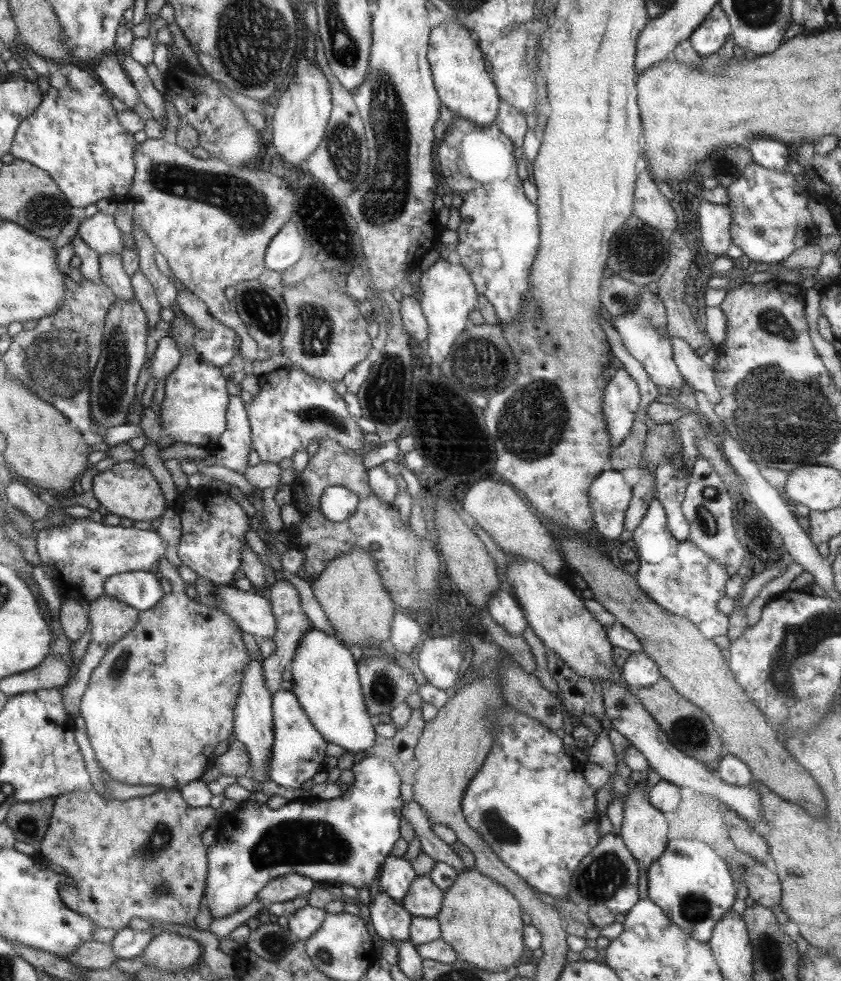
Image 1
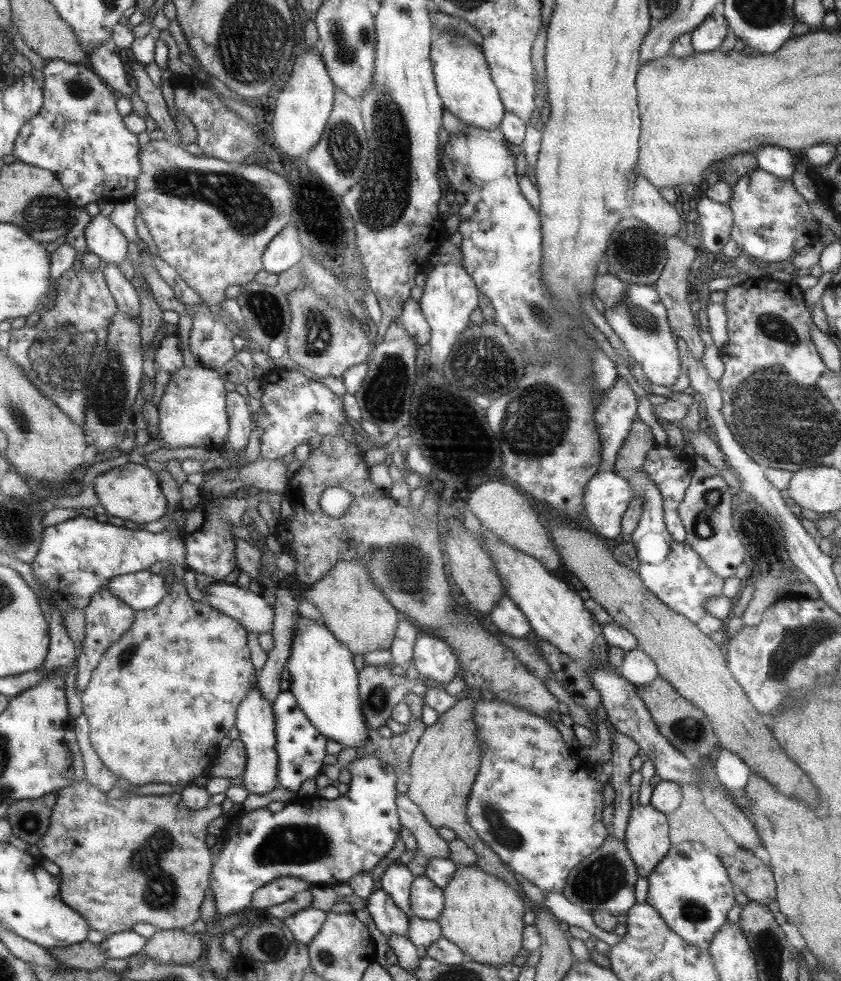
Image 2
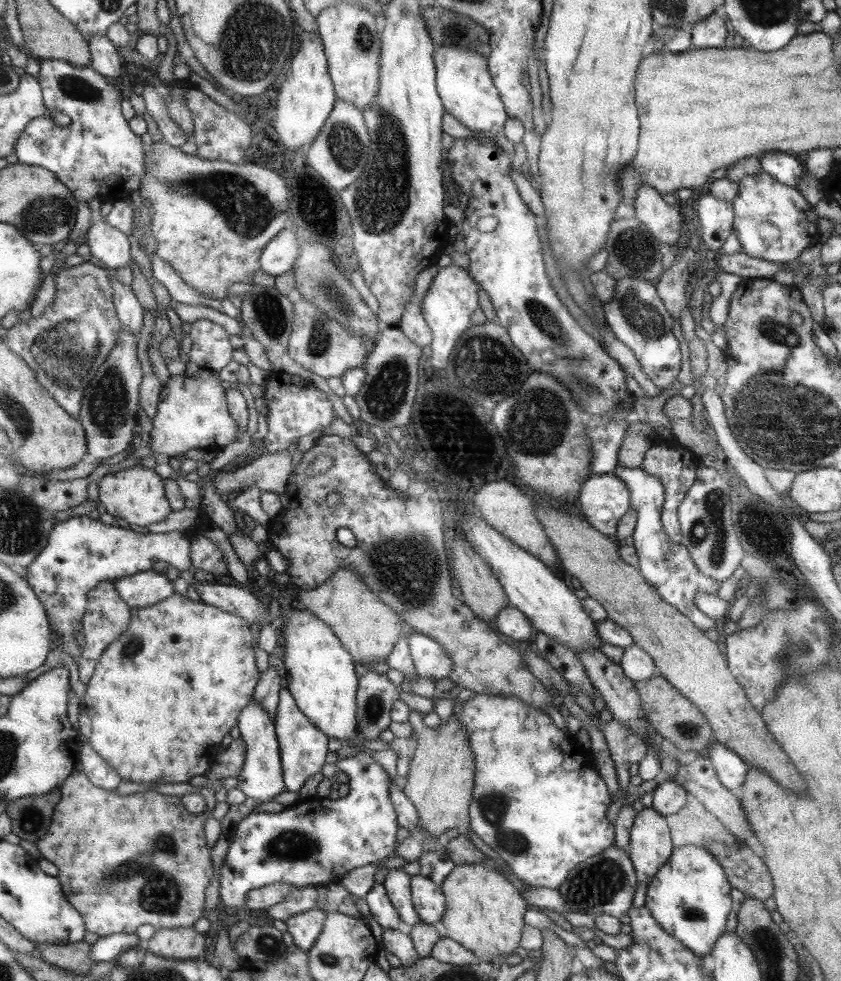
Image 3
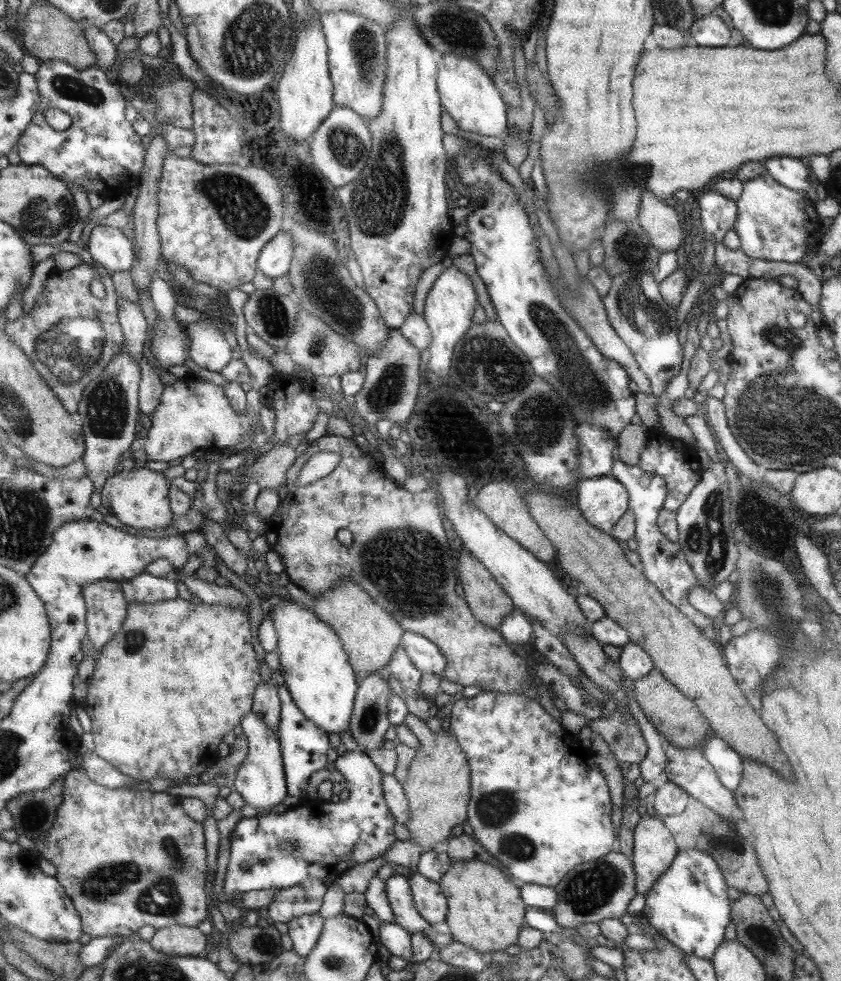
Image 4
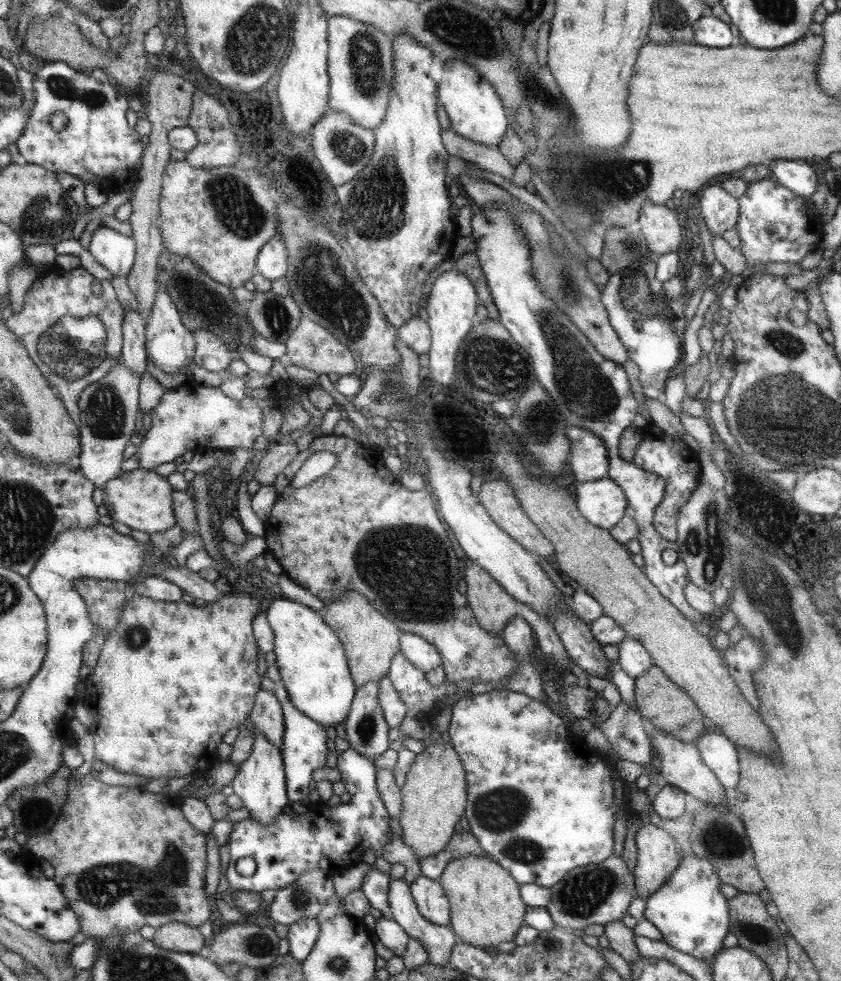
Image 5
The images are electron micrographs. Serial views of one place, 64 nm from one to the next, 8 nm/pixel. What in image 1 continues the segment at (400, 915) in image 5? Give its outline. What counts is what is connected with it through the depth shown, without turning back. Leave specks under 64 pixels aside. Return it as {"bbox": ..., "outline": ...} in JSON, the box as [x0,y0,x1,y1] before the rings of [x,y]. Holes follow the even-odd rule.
{"bbox":[379,856,416,905],"outline":[[[387,856],[379,874],[379,888],[401,905],[401,900],[407,895],[407,888],[416,878],[409,860]]]}

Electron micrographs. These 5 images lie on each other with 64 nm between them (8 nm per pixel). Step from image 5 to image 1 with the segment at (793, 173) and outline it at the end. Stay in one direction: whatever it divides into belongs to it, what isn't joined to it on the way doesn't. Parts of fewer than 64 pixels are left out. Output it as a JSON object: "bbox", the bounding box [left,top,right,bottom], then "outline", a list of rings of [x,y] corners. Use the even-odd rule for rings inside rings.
{"bbox":[745,137,789,171],"outline":[[[757,137],[746,144],[745,148],[752,155],[752,162],[762,165],[766,170],[785,171],[789,148],[772,139]]]}

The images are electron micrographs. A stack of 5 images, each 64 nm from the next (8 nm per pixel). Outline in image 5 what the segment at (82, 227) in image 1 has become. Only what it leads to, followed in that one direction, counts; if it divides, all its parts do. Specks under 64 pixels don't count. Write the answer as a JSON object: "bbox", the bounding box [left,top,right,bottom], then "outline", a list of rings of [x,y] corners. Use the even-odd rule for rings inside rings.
{"bbox":[89,226,135,280],"outline":[[[99,226],[94,231],[89,251],[95,260],[110,271],[115,280],[123,280],[134,264],[135,241],[117,229]]]}

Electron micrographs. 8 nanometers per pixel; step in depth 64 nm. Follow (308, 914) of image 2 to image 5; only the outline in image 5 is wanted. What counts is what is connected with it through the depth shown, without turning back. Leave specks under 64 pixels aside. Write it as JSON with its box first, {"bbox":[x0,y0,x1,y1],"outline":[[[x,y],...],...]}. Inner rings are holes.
{"bbox":[287,918,319,960],"outline":[[[316,918],[298,920],[287,928],[288,954],[293,960],[305,960],[318,940],[319,923]]]}

